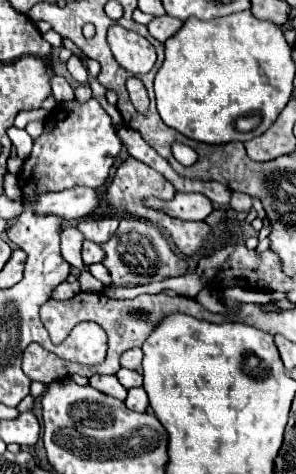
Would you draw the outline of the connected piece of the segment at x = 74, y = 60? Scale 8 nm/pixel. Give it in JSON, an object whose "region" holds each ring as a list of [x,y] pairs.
{"region":[[[71,55],[69,61],[65,63],[67,65],[67,71],[77,79],[80,84],[87,83],[88,80],[88,70],[85,69],[85,65],[81,63],[81,59],[77,55]]]}

